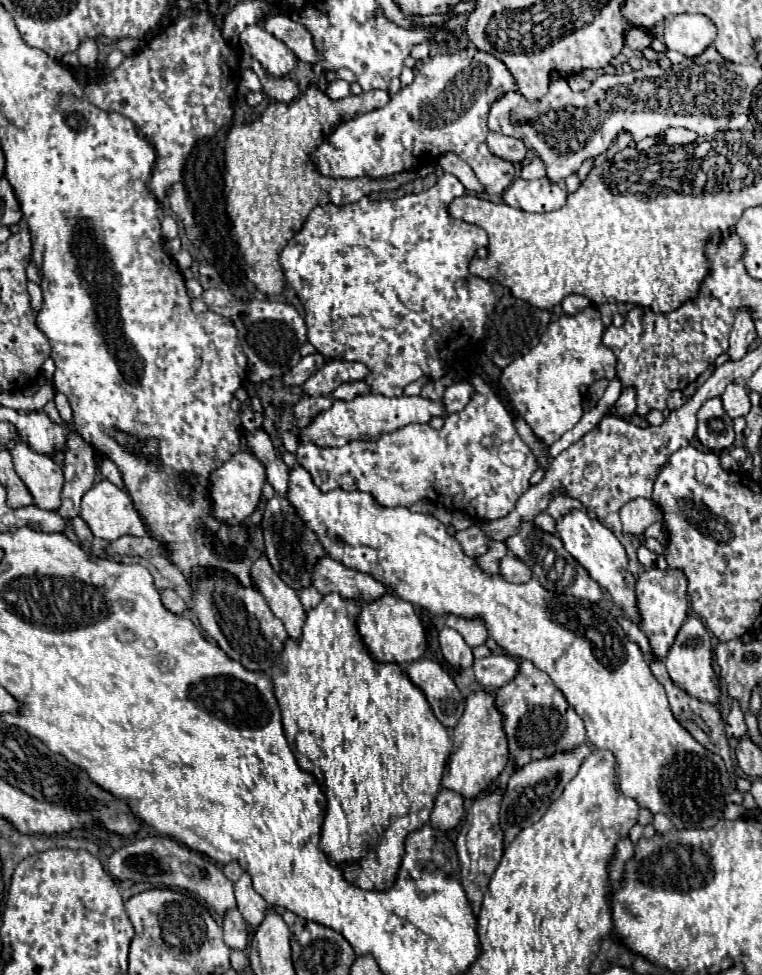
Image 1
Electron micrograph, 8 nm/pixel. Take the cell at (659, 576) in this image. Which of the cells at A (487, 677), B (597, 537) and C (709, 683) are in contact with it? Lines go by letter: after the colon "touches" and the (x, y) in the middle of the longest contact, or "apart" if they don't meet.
A: apart
B: touches (636, 599)
C: touches (675, 636)

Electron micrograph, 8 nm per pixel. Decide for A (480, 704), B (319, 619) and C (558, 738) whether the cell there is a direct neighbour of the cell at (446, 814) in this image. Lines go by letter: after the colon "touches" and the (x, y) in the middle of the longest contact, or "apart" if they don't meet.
A: touches (453, 790)
B: touches (433, 803)
C: apart

